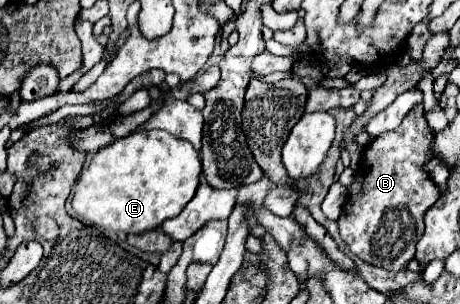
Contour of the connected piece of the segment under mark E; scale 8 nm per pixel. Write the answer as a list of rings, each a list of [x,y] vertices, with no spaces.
[[[164,130],[134,132],[96,152],[90,166],[80,174],[72,208],[80,218],[100,228],[142,234],[182,212],[198,188],[200,174],[200,156],[190,142]]]

